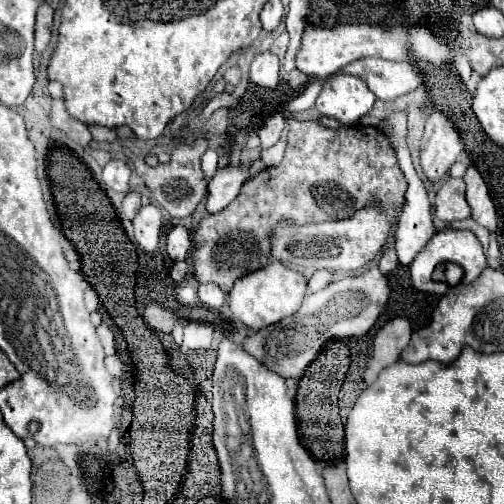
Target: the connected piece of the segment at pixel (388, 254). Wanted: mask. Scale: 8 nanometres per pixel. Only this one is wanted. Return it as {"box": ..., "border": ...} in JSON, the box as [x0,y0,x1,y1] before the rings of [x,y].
{"box":[379,240,397,276],"border":[[[389,240],[389,242],[385,244],[385,254],[383,254],[381,262],[379,262],[379,268],[381,268],[381,272],[387,274],[387,276],[397,268],[397,254],[395,254],[395,242],[393,242],[393,240]]]}

